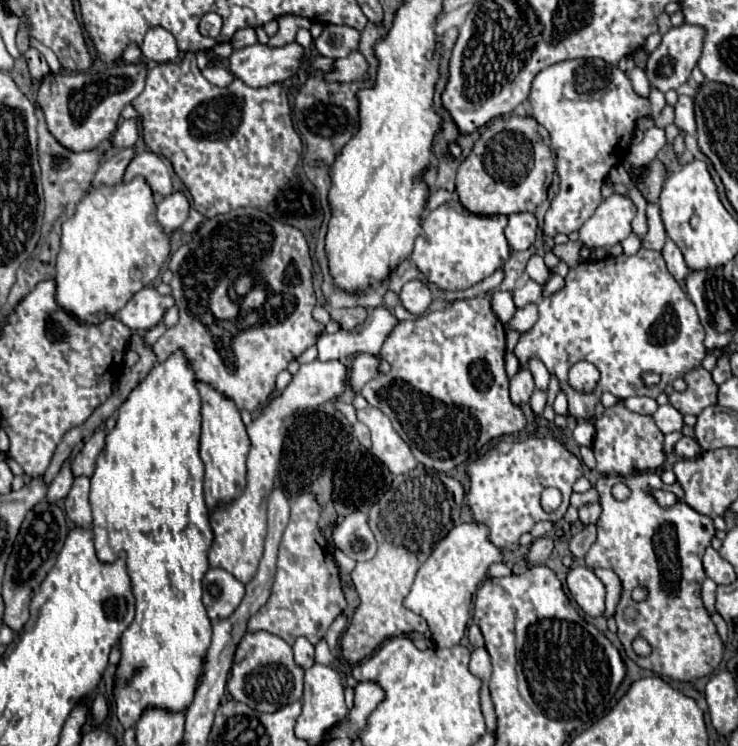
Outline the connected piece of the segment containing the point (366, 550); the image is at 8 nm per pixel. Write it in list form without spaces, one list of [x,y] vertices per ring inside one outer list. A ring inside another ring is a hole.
[[[354,511],[336,523],[332,527],[332,539],[334,545],[354,561],[368,561],[376,553],[376,539],[362,511]]]

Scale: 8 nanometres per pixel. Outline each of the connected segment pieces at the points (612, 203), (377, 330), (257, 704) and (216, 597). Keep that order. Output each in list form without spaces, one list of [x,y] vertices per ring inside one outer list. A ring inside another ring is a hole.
[[[610,195],[598,205],[594,215],[578,231],[580,241],[590,249],[598,247],[608,249],[624,241],[632,233],[630,223],[634,215],[636,215],[636,205],[628,197]]]
[[[376,307],[370,311],[368,319],[354,327],[352,331],[338,331],[334,335],[326,333],[318,339],[318,359],[320,361],[344,361],[358,353],[378,353],[384,339],[396,325],[396,317],[384,309]]]
[[[258,631],[246,633],[236,649],[230,679],[226,689],[236,701],[250,705],[250,709],[260,713],[274,713],[288,703],[302,699],[302,679],[304,671],[294,663],[292,647],[278,635]]]
[[[210,569],[204,575],[204,607],[212,621],[222,621],[238,609],[246,589],[244,585],[224,569]]]

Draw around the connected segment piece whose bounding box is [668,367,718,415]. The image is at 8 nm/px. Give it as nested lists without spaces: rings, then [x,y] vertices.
[[[704,367],[692,369],[690,373],[686,373],[684,379],[688,383],[688,389],[684,393],[668,395],[668,401],[674,409],[678,409],[680,413],[698,415],[704,407],[716,403],[718,387],[714,385],[710,373]]]

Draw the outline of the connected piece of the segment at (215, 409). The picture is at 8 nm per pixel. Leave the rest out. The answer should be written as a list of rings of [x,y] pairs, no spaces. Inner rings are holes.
[[[196,381],[200,399],[202,399],[202,437],[200,437],[200,459],[206,467],[204,479],[204,495],[208,509],[214,509],[220,501],[232,501],[242,493],[246,485],[246,455],[250,449],[250,439],[246,435],[246,427],[241,419],[240,411],[234,401],[222,397],[218,389],[206,385],[204,381]]]

